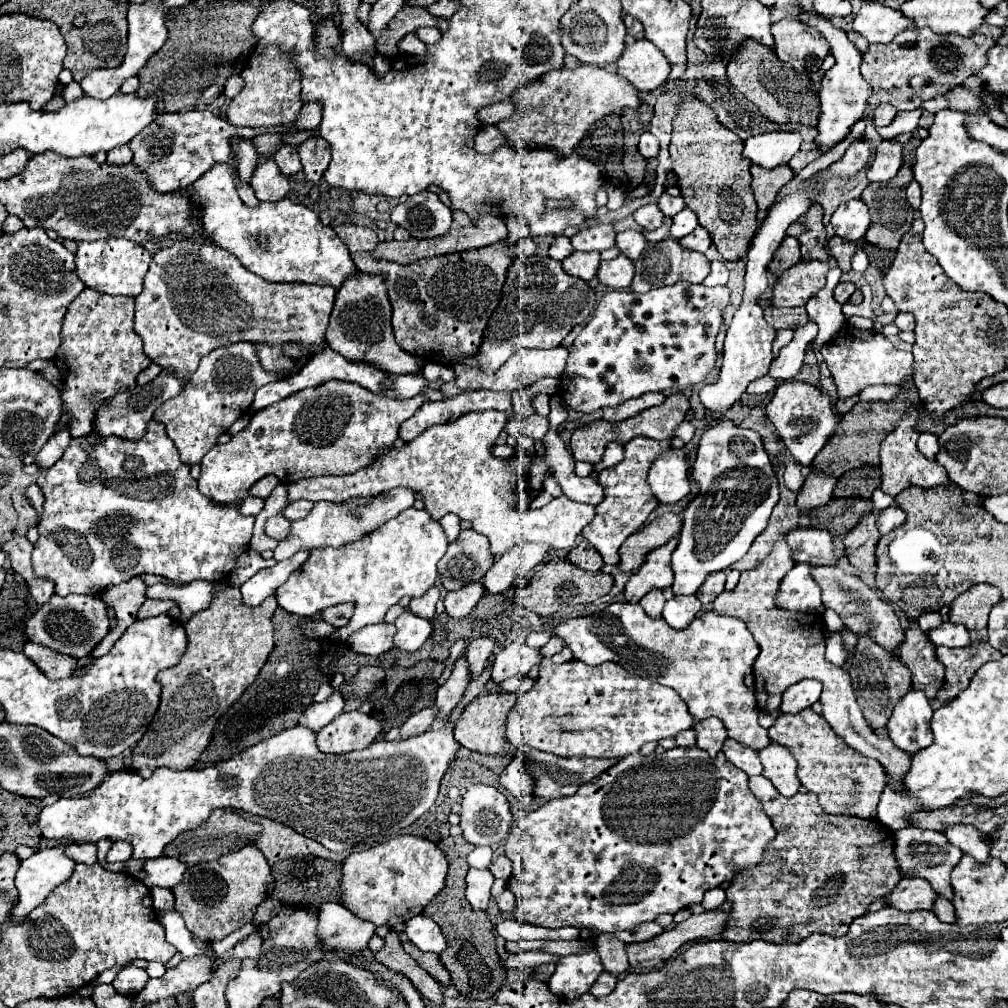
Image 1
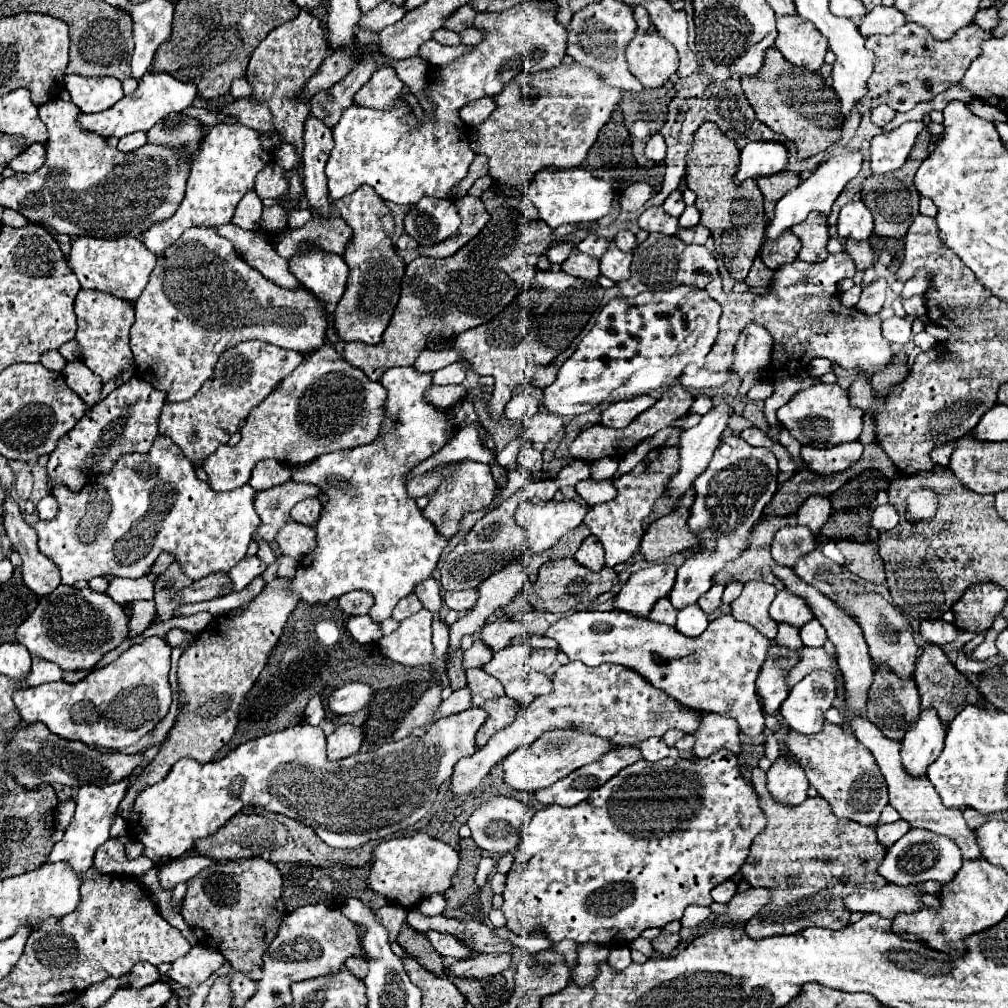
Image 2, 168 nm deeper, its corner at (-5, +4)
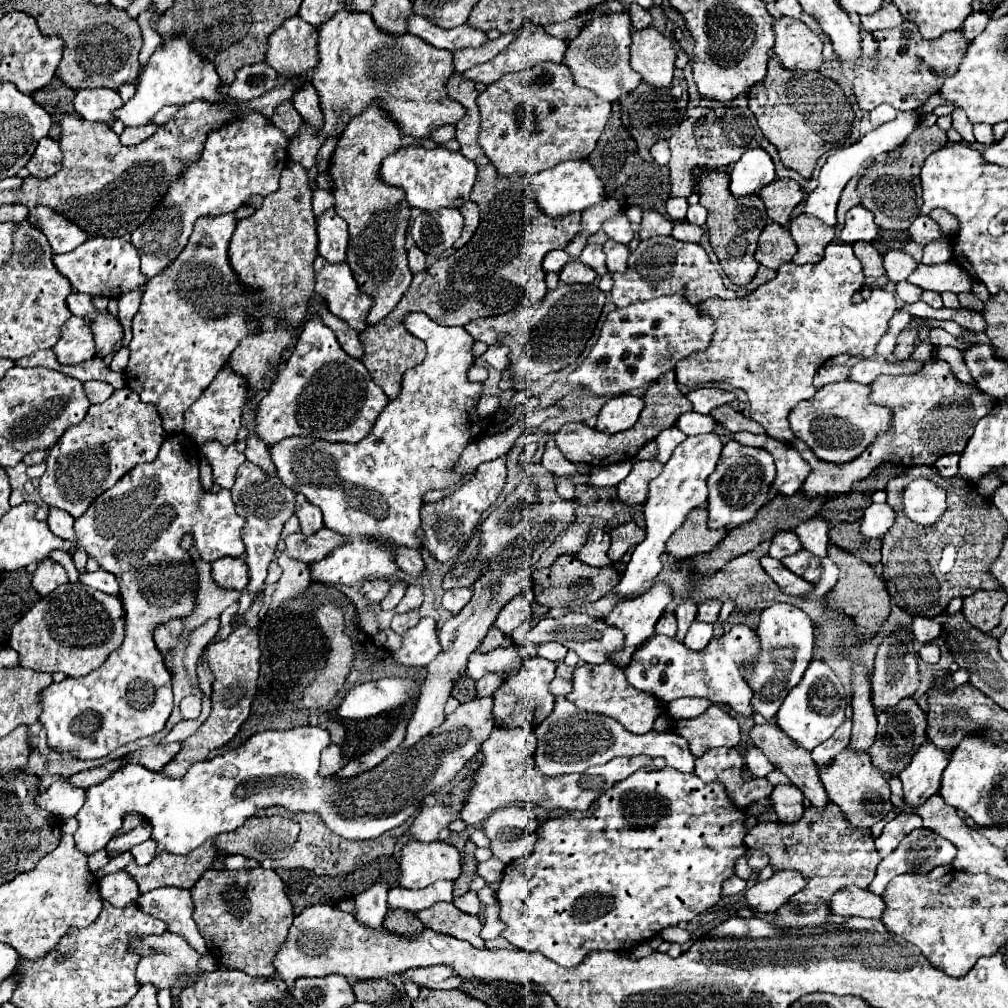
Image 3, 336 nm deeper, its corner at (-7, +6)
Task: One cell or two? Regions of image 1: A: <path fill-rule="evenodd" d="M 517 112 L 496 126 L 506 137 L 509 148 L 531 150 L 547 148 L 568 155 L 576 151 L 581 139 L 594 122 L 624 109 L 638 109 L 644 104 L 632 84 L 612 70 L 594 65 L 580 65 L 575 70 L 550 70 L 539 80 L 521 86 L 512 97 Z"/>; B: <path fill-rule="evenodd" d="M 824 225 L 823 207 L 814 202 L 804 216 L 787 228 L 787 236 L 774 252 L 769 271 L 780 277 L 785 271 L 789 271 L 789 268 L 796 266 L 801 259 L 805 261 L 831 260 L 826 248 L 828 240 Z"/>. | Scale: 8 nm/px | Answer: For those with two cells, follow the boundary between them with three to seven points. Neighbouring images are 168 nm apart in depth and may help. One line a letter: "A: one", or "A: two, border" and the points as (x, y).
A: one
B: two, border (787, 236), (791, 235), (796, 239), (802, 258)

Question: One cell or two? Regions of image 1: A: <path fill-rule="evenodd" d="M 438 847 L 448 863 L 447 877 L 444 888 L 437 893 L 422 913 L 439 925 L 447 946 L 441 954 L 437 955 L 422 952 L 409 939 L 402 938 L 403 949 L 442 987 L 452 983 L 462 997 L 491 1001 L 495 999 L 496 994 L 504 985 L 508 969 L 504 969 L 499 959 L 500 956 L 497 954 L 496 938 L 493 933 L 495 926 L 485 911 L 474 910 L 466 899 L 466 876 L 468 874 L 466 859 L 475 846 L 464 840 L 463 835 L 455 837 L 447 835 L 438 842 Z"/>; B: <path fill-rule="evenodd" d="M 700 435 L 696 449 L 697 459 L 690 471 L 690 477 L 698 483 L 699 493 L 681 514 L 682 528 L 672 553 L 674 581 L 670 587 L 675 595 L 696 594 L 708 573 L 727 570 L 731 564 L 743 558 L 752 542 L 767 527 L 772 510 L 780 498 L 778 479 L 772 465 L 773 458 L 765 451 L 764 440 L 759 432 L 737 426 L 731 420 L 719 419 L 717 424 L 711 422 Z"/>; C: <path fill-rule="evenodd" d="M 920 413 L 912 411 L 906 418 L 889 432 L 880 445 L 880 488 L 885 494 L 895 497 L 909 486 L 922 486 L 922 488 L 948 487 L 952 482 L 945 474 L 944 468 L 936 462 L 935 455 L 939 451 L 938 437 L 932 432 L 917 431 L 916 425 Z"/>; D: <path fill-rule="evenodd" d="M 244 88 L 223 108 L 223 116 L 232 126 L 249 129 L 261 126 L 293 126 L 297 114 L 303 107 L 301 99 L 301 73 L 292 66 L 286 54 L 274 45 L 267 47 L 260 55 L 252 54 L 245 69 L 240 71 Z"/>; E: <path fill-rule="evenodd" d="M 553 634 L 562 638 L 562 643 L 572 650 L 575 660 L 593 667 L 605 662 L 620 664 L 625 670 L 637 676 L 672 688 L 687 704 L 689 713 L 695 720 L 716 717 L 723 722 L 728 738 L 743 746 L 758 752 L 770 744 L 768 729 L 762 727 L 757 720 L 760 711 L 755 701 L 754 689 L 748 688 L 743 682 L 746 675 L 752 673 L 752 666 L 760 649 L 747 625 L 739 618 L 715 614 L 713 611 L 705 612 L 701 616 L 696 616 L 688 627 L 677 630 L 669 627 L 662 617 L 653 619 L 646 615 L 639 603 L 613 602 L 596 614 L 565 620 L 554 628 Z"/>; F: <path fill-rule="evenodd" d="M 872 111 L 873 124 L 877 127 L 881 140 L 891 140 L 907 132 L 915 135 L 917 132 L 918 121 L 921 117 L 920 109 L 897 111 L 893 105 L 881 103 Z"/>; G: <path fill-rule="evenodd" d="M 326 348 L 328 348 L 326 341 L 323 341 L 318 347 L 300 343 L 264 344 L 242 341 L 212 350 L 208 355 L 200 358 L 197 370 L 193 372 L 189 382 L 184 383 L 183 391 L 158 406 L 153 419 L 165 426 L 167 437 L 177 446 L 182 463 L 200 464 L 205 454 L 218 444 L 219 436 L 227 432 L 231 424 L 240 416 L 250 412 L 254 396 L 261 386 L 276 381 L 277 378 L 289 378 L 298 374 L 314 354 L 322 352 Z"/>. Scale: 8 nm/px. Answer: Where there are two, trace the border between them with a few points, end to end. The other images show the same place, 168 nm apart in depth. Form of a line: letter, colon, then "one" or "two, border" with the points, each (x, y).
A: two, border (438, 954), (439, 961), (448, 971), (452, 982)
B: one
C: two, border (920, 433), (915, 444), (925, 455), (933, 459)
D: one
E: one
F: two, border (897, 111), (889, 123), (877, 129)
G: two, border (253, 343), (252, 346), (260, 365), (277, 377)

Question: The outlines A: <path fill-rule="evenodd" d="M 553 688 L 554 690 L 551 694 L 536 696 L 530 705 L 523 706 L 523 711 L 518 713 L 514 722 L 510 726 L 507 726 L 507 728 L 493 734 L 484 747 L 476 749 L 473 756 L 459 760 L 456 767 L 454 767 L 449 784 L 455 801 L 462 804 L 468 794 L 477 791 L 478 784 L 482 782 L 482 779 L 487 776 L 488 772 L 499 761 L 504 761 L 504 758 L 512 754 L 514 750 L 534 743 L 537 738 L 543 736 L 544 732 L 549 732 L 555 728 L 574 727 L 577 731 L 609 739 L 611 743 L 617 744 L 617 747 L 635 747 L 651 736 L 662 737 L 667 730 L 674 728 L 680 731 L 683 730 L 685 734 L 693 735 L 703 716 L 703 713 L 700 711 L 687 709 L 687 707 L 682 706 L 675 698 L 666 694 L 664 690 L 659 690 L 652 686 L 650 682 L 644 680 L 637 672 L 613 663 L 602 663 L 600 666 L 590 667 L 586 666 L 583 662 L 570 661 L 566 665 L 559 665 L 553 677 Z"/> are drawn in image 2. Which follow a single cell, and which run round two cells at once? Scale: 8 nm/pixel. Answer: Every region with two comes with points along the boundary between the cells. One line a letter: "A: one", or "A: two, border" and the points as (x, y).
A: one

